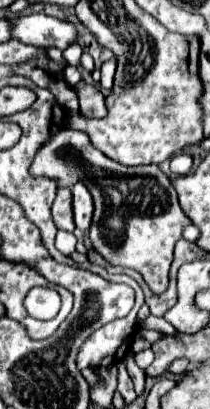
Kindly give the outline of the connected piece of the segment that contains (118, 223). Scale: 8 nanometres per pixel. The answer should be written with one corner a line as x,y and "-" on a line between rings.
62,128
46,140
30,166
32,176
56,180
58,188
76,182
86,184
94,198
94,216
90,226
92,248
112,266
124,266
140,272
154,294
168,288
168,270
174,258
174,244
182,238
182,228
190,224
178,204
170,178
156,166
130,168
98,152
84,132

